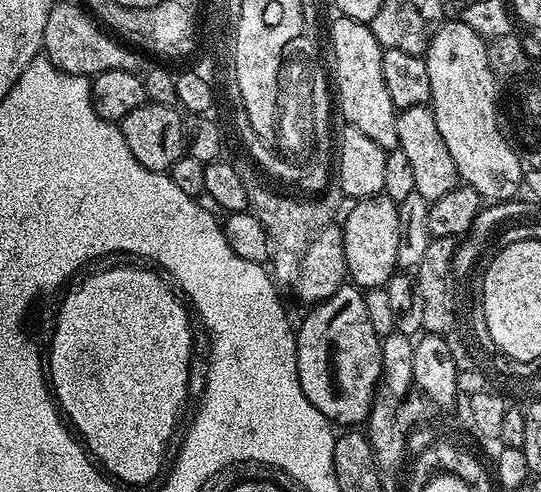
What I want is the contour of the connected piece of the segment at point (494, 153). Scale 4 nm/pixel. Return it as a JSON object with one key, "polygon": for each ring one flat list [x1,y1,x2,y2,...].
{"polygon":[[461,18,447,19,432,38,424,55,428,66,428,78,432,82,430,98,436,126,440,126,440,135,444,137,448,151,452,153,452,162,456,162,461,183,474,188,487,201,505,202,519,195,518,187,521,189,524,184,524,164,506,133,497,126,499,105,496,103,496,97,494,98,496,75,490,68,487,45,487,41]]}

